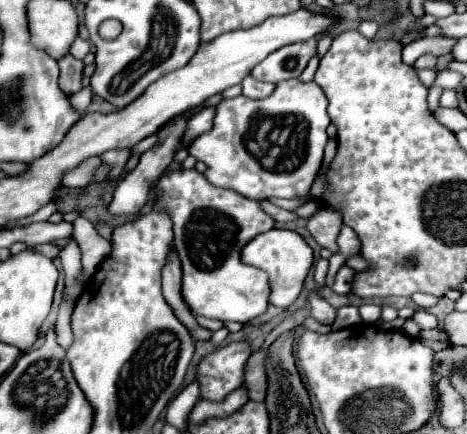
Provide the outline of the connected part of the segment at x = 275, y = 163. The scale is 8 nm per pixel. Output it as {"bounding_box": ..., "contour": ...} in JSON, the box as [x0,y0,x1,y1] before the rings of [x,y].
{"bounding_box":[189,78,327,200],"contour":[[[297,78],[279,82],[269,98],[251,100],[245,96],[237,96],[231,100],[221,100],[217,106],[217,114],[213,120],[213,128],[199,138],[195,138],[189,146],[189,154],[207,164],[203,176],[207,182],[217,188],[231,188],[241,196],[251,198],[255,194],[257,200],[265,198],[297,198],[309,194],[309,188],[319,174],[323,162],[323,150],[327,142],[327,98],[323,90],[315,82],[299,82]]]}

